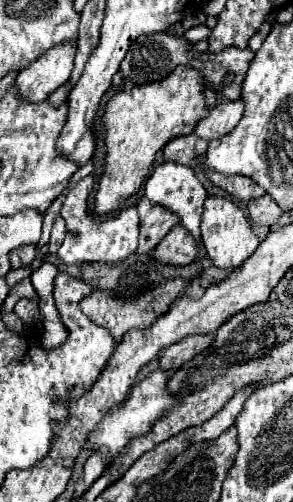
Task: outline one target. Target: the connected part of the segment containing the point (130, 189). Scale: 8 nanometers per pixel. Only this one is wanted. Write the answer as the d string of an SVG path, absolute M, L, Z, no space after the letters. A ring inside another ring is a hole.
M180 65L164 81L120 91L106 103L102 115L106 159L94 197L94 213L98 217L120 211L126 199L132 197L148 177L154 155L170 139L192 133L196 123L210 113L210 109L218 103L218 95L204 85L206 83L196 69Z

